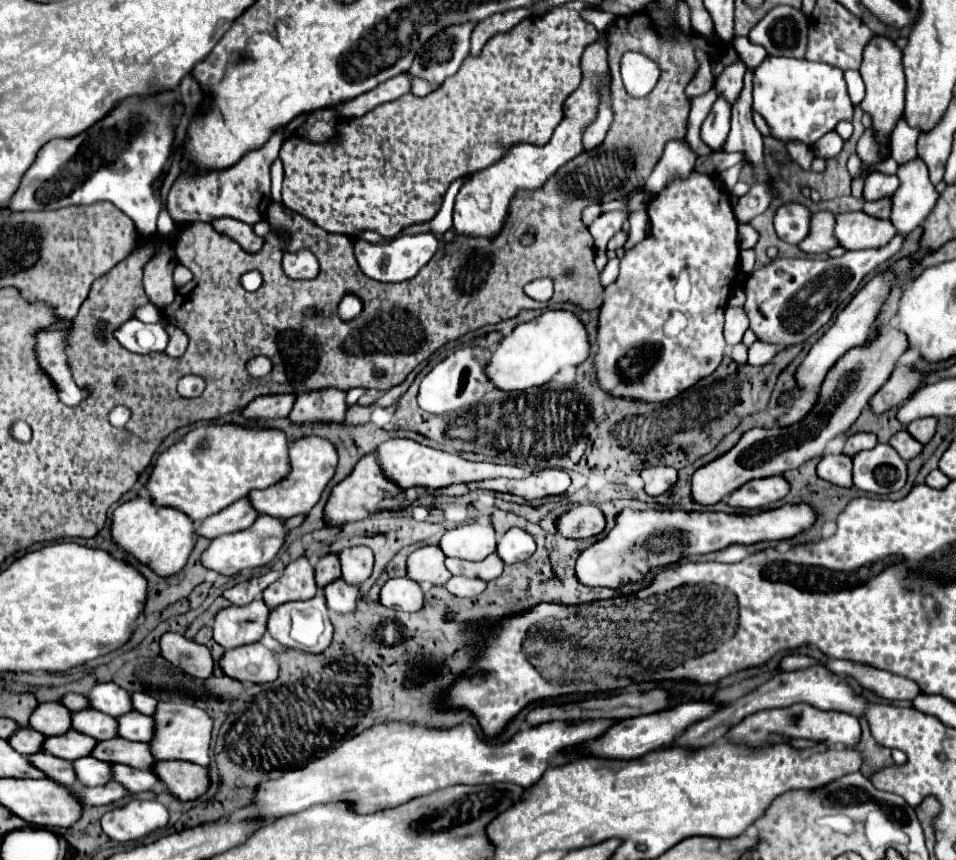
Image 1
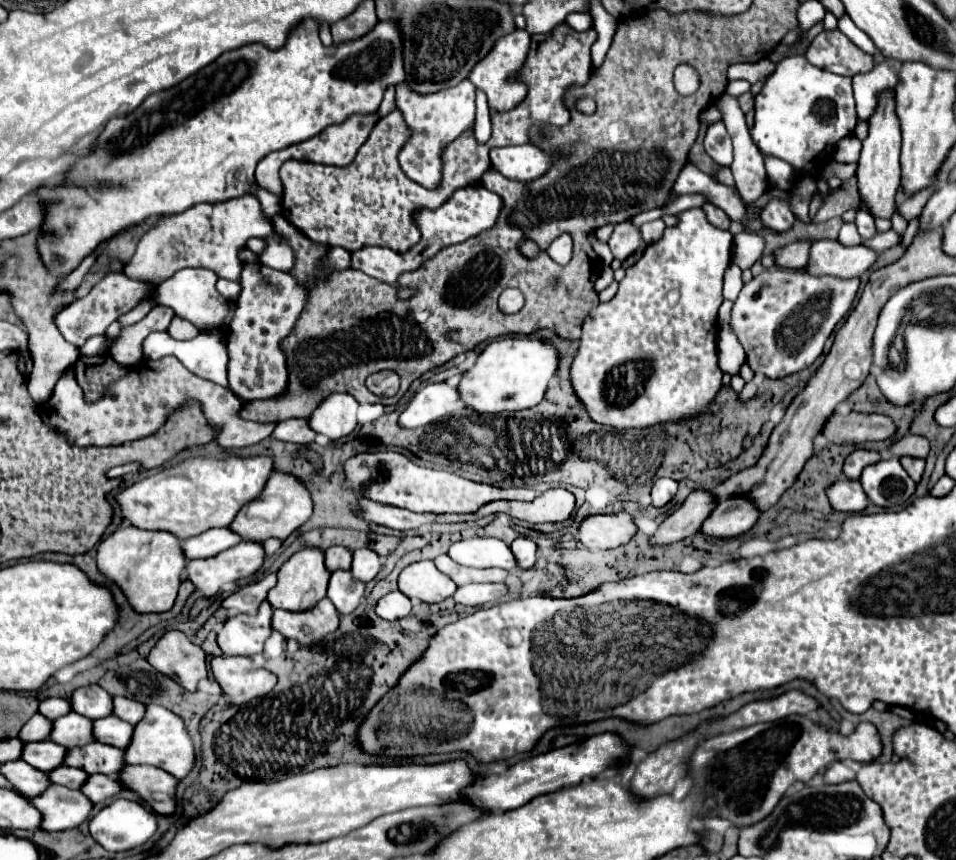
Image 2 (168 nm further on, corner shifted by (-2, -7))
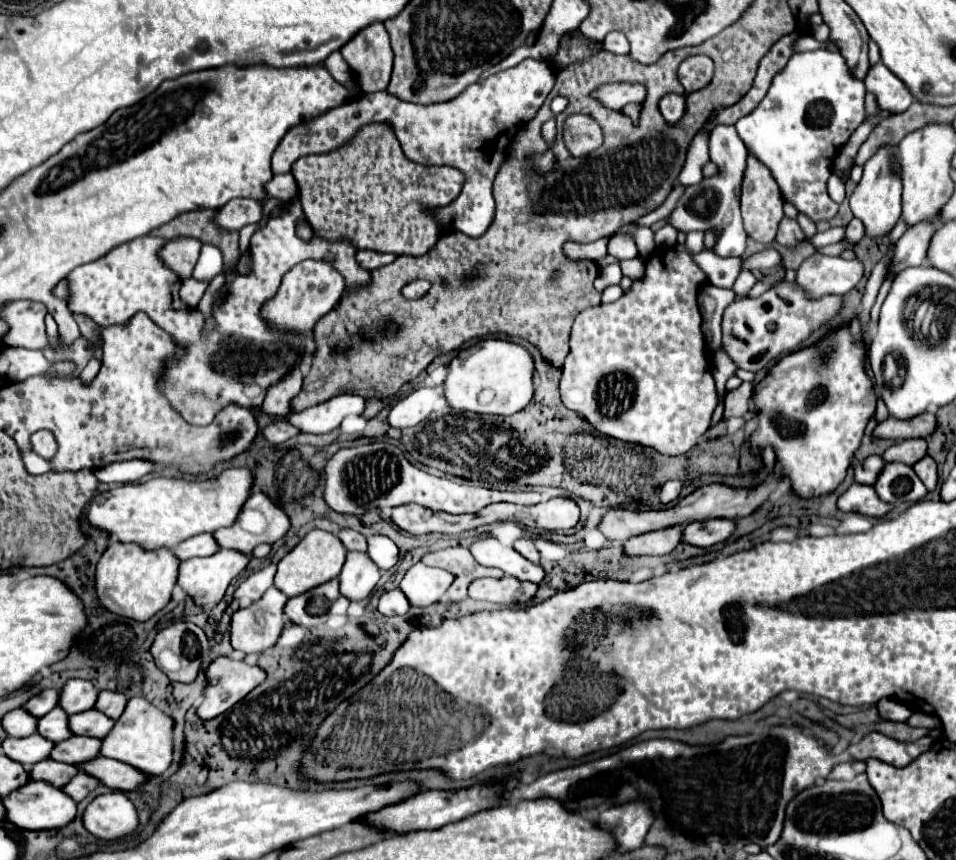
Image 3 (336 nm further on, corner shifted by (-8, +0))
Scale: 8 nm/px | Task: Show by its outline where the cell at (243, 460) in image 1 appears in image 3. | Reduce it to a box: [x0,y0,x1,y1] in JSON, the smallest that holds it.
[87,468,255,548]

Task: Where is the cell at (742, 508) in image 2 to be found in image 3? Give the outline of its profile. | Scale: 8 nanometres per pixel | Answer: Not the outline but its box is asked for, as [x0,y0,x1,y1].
[683,518,737,548]

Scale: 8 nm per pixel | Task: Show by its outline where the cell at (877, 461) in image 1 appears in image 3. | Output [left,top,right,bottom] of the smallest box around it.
[873,462,927,504]

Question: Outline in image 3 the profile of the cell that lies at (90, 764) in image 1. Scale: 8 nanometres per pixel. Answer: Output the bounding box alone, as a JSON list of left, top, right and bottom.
[31,758,79,786]

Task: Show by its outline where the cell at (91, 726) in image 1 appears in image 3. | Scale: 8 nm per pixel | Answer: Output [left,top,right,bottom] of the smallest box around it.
[37,708,73,742]

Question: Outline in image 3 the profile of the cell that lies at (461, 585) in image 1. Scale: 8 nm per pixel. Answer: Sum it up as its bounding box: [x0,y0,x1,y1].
[469,576,537,606]

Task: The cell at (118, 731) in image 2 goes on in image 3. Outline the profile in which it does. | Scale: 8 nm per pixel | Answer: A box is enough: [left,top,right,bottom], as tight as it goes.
[71,710,115,738]

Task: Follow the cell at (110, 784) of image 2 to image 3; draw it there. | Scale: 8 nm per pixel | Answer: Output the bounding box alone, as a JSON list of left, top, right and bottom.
[63,772,99,802]

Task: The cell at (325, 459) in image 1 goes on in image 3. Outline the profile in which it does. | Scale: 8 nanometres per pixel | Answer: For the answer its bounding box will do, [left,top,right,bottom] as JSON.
[215,490,291,554]

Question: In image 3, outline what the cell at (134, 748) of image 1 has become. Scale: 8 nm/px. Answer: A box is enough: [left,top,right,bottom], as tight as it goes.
[51,736,103,766]

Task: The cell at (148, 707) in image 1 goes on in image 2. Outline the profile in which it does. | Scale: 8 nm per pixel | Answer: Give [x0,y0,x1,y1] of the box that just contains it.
[113,697,145,725]

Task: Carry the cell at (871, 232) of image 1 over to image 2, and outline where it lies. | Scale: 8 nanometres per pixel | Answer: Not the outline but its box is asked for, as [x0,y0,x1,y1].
[805,241,877,279]

